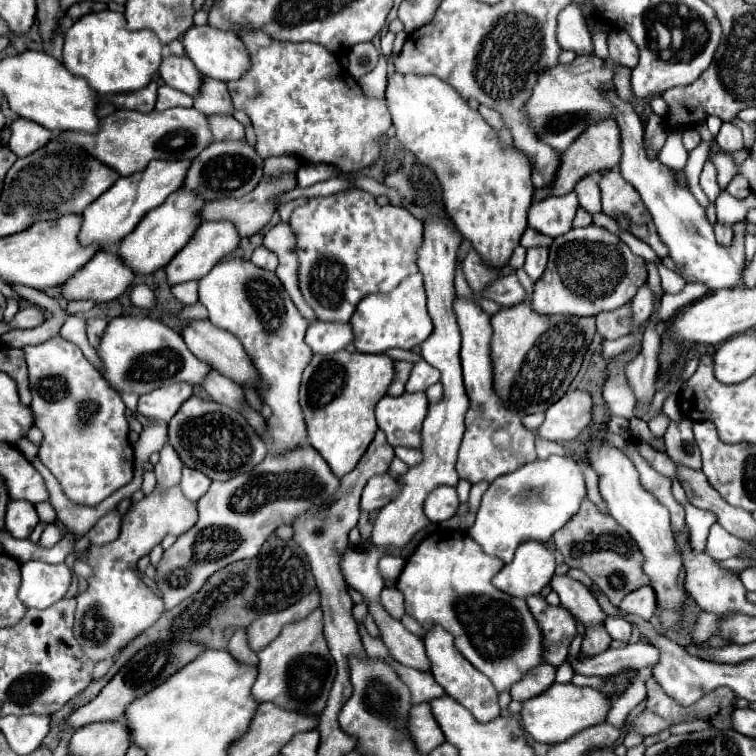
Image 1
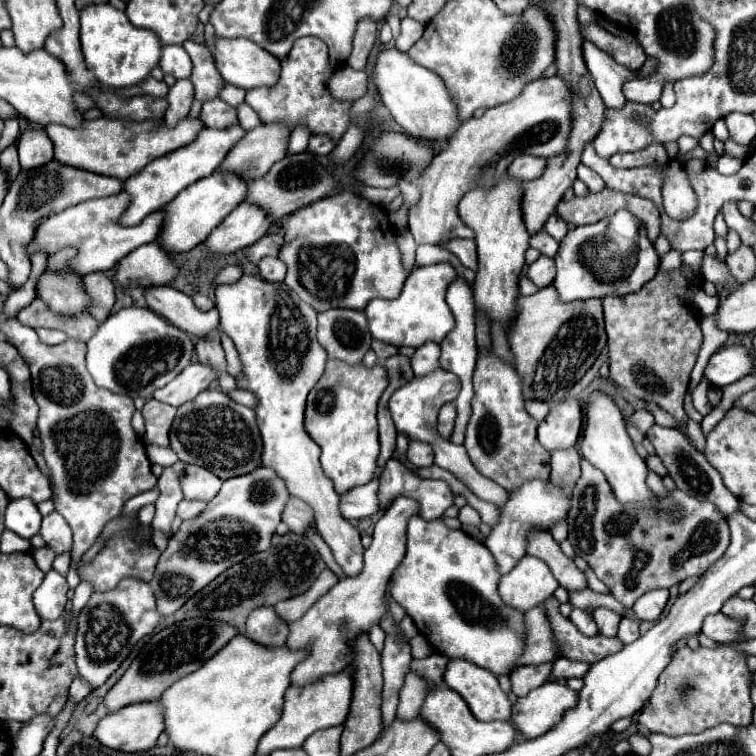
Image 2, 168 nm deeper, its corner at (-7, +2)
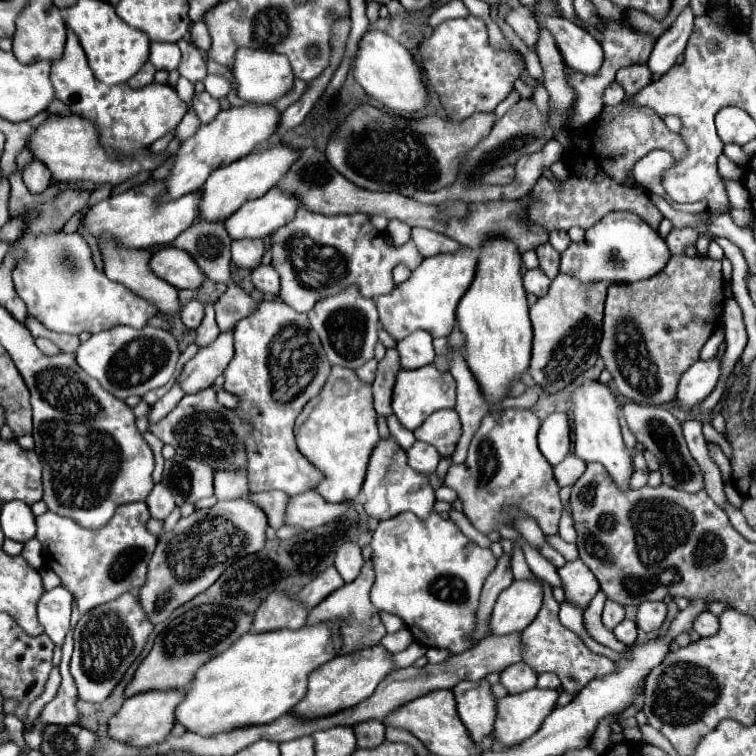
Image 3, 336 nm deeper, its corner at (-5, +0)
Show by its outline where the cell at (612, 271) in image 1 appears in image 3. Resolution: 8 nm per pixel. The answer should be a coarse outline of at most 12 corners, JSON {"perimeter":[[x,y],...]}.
{"perimeter":[[611,212],[561,254],[581,282],[637,282],[671,258],[631,212]]}

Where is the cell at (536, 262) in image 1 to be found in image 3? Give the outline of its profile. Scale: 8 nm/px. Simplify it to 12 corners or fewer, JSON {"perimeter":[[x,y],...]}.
{"perimeter":[[539,268],[523,274],[527,292],[545,296],[551,280]]}

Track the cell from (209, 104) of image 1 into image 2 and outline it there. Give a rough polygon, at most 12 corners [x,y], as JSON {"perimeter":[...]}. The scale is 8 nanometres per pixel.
{"perimeter":[[187,40],[195,98],[217,98],[225,80],[207,46]]}

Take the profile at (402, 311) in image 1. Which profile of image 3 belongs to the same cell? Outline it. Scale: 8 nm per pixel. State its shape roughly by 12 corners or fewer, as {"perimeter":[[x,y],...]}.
{"perimeter":[[477,252],[435,254],[377,298],[379,322],[403,340],[455,328]]}

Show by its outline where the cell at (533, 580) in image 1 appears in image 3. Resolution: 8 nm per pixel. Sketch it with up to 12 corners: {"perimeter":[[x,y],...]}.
{"perimeter":[[533,580],[505,588],[489,622],[493,636],[523,632],[543,590]]}

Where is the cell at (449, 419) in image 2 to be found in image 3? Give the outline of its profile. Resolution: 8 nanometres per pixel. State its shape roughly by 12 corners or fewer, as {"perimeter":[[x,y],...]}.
{"perimeter":[[439,410],[415,438],[451,456],[461,438],[455,410]]}

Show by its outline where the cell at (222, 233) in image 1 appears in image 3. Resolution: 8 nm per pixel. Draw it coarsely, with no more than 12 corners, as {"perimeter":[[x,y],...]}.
{"perimeter":[[281,188],[245,202],[225,226],[233,240],[265,238],[301,202]]}

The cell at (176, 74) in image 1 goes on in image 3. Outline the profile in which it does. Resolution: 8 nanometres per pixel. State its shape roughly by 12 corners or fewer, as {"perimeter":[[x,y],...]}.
{"perimeter":[[151,42],[149,62],[157,70],[175,70],[181,62],[177,44]]}

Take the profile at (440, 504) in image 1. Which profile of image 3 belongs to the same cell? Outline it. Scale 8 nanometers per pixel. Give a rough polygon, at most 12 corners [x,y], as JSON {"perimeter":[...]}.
{"perimeter":[[393,438],[373,448],[361,498],[387,520],[427,518],[435,492]]}

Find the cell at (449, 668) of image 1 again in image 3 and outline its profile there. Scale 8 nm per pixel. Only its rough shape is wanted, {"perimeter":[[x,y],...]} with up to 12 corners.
{"perimeter":[[487,680],[459,682],[457,714],[479,746],[493,730]]}

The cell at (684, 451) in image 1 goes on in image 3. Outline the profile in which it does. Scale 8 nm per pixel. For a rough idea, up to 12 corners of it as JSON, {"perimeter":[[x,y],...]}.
{"perimeter":[[721,260],[611,284],[617,390],[675,400],[723,314]]}

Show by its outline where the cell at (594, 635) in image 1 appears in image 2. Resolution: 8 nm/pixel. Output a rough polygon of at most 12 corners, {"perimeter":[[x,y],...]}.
{"perimeter":[[609,608],[593,612],[601,636],[617,636],[621,616]]}

